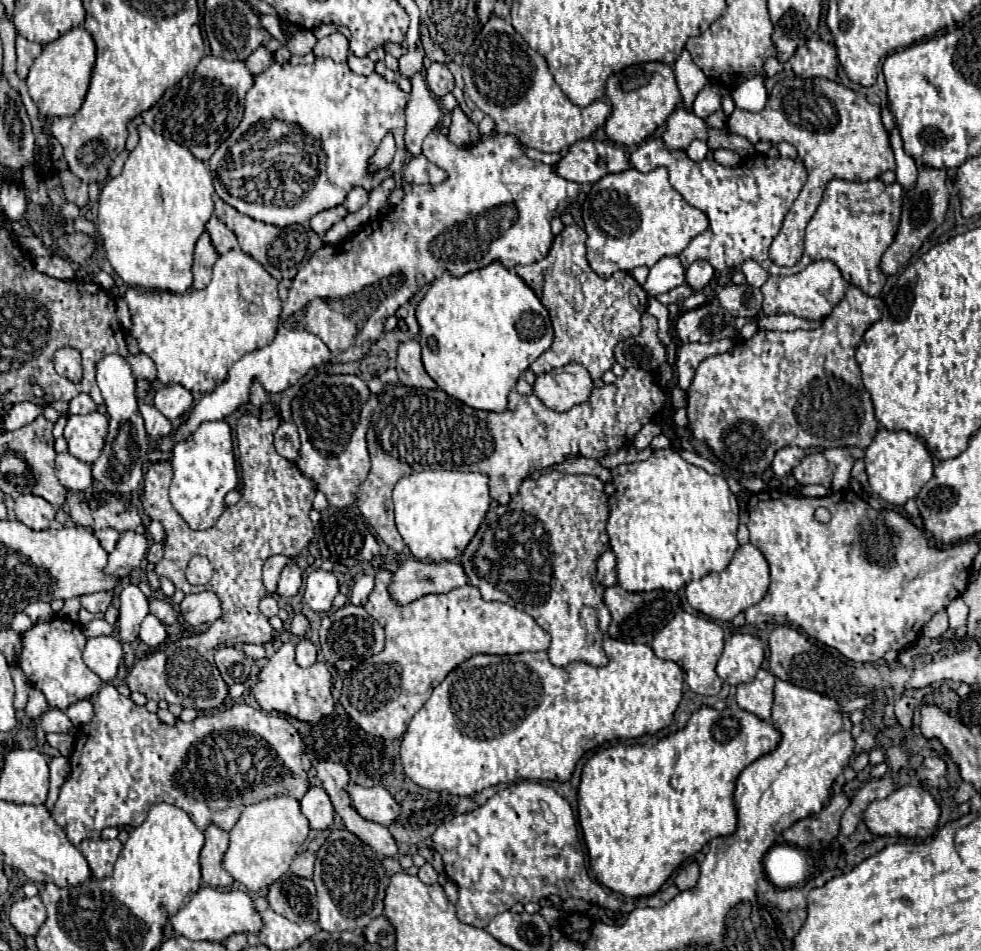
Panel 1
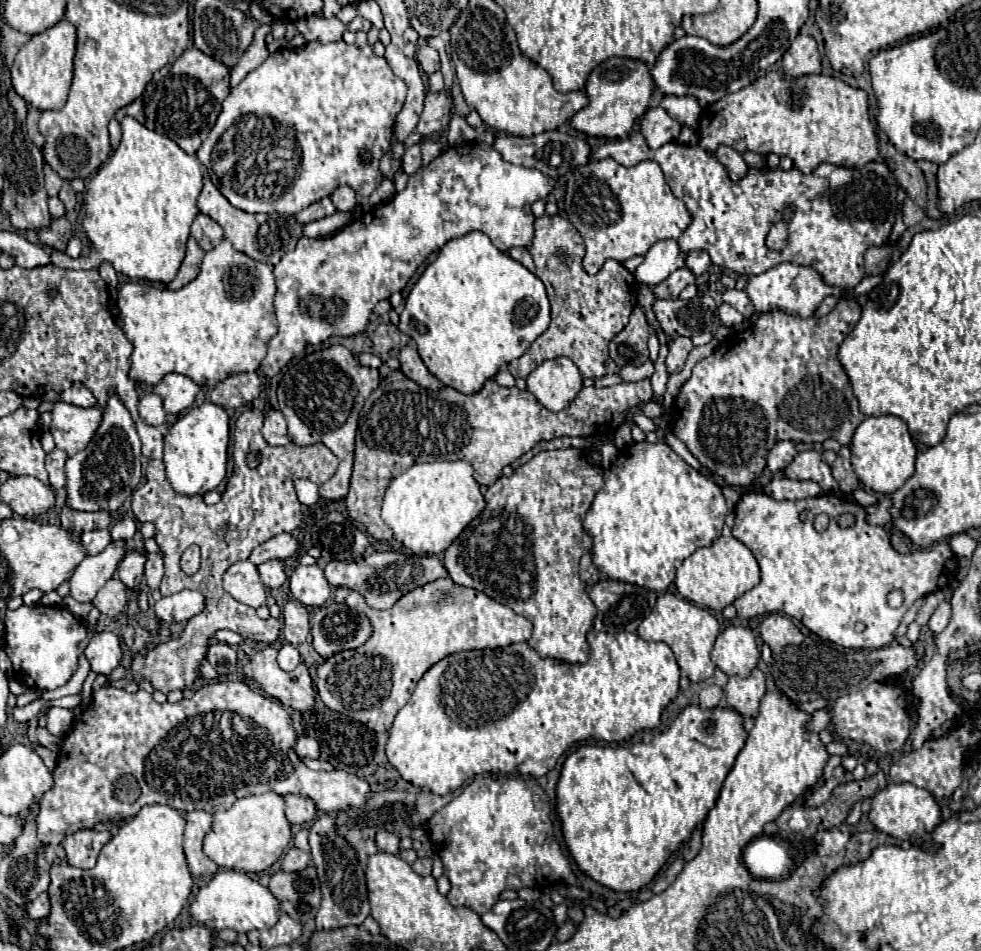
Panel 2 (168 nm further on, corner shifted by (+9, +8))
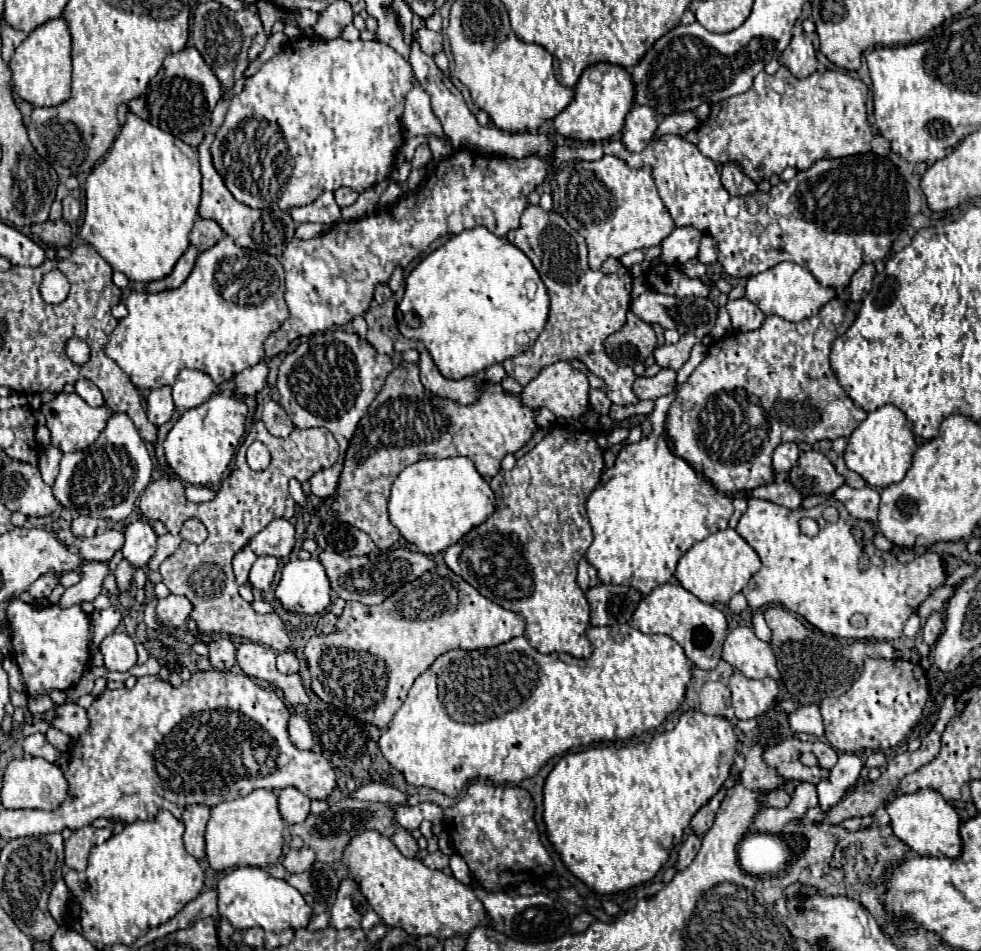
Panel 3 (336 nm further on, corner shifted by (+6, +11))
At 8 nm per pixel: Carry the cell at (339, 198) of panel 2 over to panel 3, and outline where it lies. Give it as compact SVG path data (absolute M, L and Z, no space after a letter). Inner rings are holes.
M339 187L339 189L335 191L335 201L337 201L337 205L339 205L339 207L353 205L357 197L359 197L359 193L355 193L355 191L353 191L353 189L349 189L349 187Z

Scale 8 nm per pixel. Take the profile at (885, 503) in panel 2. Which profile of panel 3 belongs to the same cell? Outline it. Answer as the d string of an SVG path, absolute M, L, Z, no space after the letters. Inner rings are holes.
M841 485L833 493L833 497L841 501L853 517L877 523L877 513L879 513L879 491L877 489L873 487L853 489L849 485Z

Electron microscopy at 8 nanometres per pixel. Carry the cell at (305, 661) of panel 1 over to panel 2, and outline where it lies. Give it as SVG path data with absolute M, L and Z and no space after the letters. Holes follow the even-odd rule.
M284 644L278 652L278 666L286 672L294 670L296 666L300 664L300 656L298 656L298 650L292 646L292 644Z

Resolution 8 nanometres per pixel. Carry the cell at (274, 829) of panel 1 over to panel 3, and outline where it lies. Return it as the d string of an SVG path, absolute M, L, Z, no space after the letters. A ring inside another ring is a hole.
M255 789L247 797L219 803L211 809L211 819L207 823L207 861L215 871L225 871L233 867L267 867L273 865L283 853L283 831L285 821L279 813L279 803L275 791Z

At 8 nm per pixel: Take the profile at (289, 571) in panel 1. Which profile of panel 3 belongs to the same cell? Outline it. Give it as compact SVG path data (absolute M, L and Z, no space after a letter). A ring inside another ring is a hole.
M257 557L257 561L251 567L251 573L249 573L249 583L261 591L267 591L273 583L277 565L279 565L279 561L275 557Z

